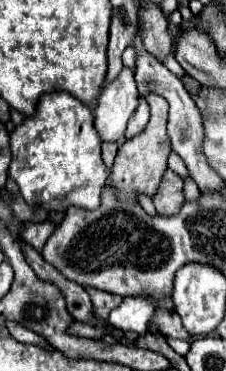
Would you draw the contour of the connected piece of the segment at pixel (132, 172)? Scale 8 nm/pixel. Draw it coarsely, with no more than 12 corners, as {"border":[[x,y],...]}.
{"border":[[145,96],[147,128],[119,146],[111,186],[121,200],[153,196],[171,140],[169,102]]}

